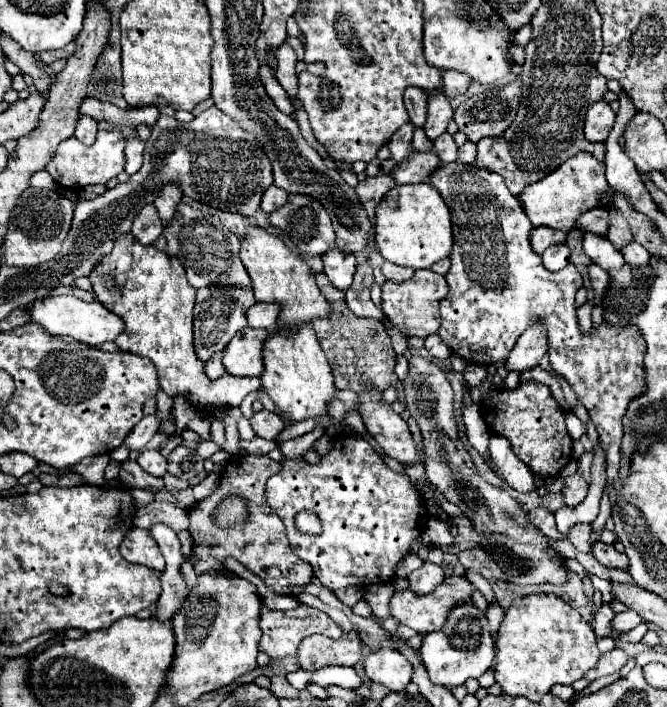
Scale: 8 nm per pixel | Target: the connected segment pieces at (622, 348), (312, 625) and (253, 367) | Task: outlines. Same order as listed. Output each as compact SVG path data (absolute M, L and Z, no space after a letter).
M450 162L450 164L440 164L438 170L430 174L430 184L442 194L446 206L450 208L452 232L454 232L454 246L450 252L452 266L444 276L450 290L446 298L442 298L440 302L442 324L438 336L452 352L462 356L466 362L478 362L486 366L504 360L506 354L510 354L510 350L514 348L518 336L536 320L542 320L550 338L548 354L554 372L570 382L570 386L578 396L578 402L584 404L592 422L598 428L600 444L606 450L606 458L608 458L606 474L610 484L612 480L618 478L618 468L620 468L622 416L626 414L626 406L638 394L642 394L642 386L646 386L642 336L634 326L618 330L608 326L606 322L598 330L592 330L590 334L580 334L574 296L582 288L582 276L574 264L568 264L564 270L558 272L550 272L542 266L542 258L534 254L534 250L530 248L532 224L524 214L520 200L510 194L500 174L480 168L476 164Z
M300 606L300 608L294 608L294 610L286 610L286 612L272 612L272 610L262 608L260 628L262 628L260 650L266 652L270 658L296 656L298 644L310 634L324 634L324 636L332 636L332 638L338 638L338 636L344 634L342 628L326 612L316 610L316 608L308 608L308 606Z
M242 328L226 346L222 364L232 376L260 376L264 370L262 344L266 340L266 330Z

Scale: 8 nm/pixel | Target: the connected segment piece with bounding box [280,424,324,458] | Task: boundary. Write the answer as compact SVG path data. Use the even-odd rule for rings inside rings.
M316 424L316 428L304 436L298 436L294 440L288 440L288 442L282 442L280 444L280 450L284 452L286 458L302 458L302 454L324 434L324 426L322 424Z

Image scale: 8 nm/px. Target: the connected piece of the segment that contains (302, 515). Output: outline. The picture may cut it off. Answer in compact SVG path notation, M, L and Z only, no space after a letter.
M302 510L296 514L294 518L294 526L302 532L302 534L320 534L322 532L322 522L318 520L318 516L310 510Z

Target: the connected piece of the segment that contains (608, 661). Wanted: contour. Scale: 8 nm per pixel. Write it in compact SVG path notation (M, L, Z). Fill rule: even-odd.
M614 648L614 650L602 654L600 660L598 660L598 664L596 664L586 676L588 676L590 680L596 680L596 678L600 678L600 676L614 674L614 672L618 672L626 662L628 662L628 656L626 656L622 650Z

